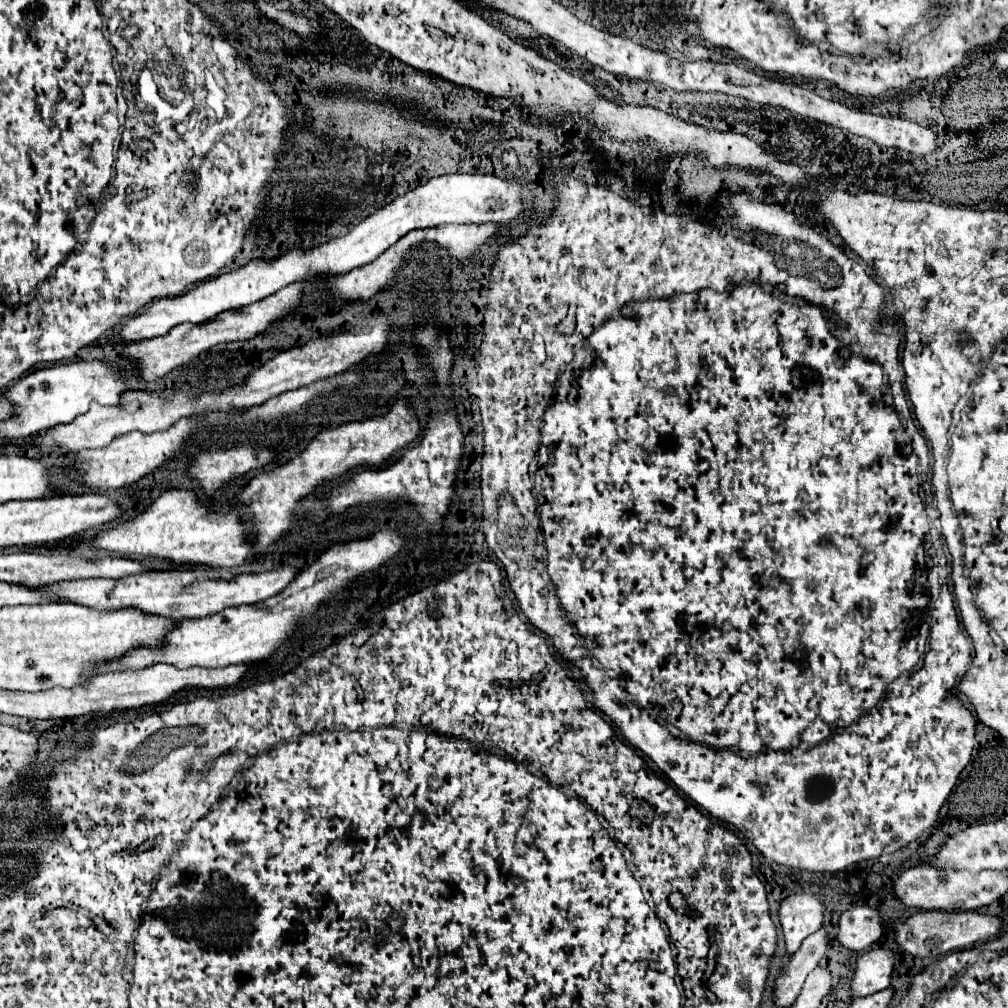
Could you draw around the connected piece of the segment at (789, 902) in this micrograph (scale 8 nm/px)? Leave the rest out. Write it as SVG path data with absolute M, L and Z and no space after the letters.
M792 894L780 902L780 924L784 930L786 952L794 954L802 940L822 928L824 906L812 894Z

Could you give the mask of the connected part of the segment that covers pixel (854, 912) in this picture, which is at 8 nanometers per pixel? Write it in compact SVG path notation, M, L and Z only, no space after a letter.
M852 906L842 912L838 922L838 942L852 950L862 952L878 942L882 936L880 914L868 906Z

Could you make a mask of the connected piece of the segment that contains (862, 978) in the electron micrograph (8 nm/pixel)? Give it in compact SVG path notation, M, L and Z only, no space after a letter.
M874 948L864 952L850 982L850 996L868 996L890 986L890 974L894 968L894 952L888 948Z

